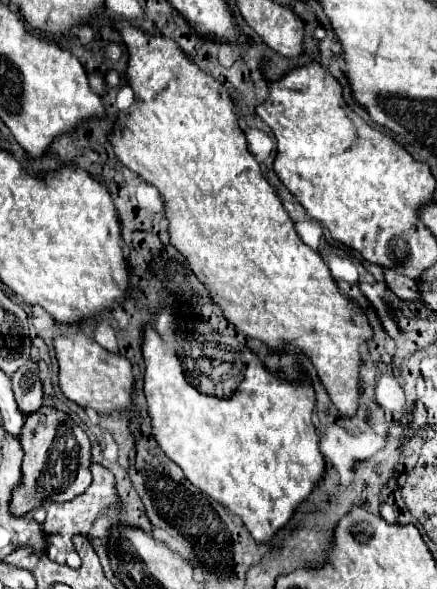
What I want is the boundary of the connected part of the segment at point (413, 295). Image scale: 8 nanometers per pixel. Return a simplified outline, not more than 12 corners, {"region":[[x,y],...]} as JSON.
{"region":[[386,271],[386,285],[402,301],[420,301],[418,285]]}

